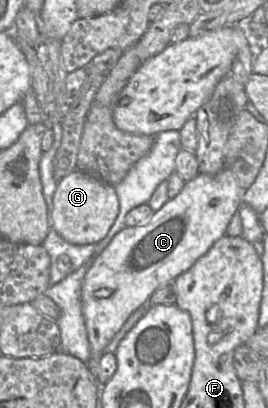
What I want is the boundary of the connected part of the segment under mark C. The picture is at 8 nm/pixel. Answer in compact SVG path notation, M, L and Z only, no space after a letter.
M224 168L215 175L199 172L195 178L185 182L174 198L152 213L147 221L134 227L126 226L119 231L107 247L93 259L82 285L82 310L91 351L87 364L95 377L96 366L106 352L106 347L132 313L146 307L158 288L173 283L179 275L205 255L218 239L226 235L231 218L242 205L242 194L243 190L230 170Z

